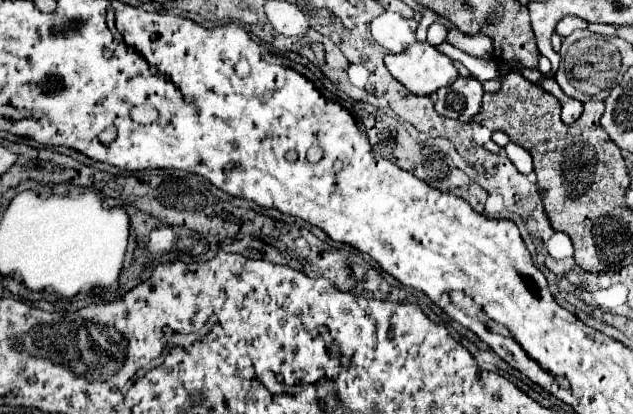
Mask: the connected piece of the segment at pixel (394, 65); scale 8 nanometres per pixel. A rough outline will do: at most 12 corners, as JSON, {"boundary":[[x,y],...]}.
{"boundary":[[427,42],[383,60],[417,96],[431,96],[459,76],[451,58]]}

